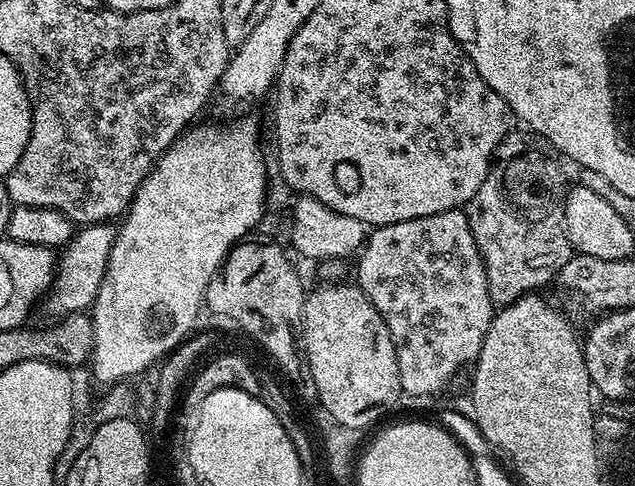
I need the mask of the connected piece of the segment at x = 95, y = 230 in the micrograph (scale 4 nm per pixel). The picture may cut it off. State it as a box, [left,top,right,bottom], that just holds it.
[45,223,116,319]

